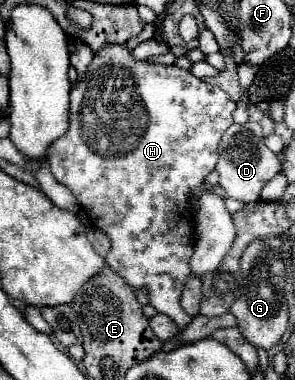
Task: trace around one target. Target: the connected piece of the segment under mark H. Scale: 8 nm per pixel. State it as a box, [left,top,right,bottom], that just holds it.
[49,45,235,329]

